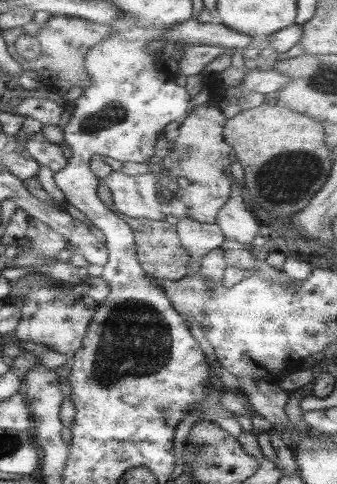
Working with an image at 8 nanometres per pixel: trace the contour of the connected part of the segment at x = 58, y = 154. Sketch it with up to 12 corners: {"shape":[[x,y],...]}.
{"shape":[[41,133],[26,138],[23,148],[39,166],[57,173],[67,165],[61,148]]}

